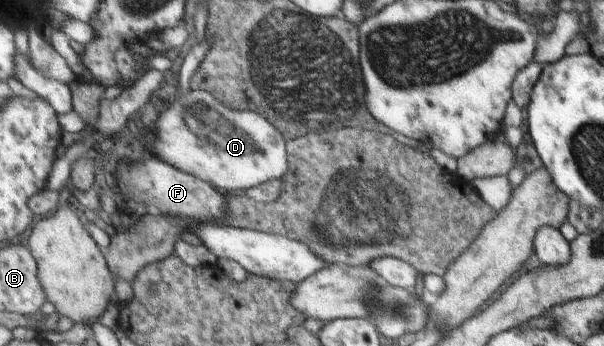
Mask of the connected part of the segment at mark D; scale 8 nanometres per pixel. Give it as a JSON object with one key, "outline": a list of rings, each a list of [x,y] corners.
{"outline":[[[193,91],[186,99],[176,99],[176,103],[168,104],[164,113],[159,115],[158,125],[154,123],[152,131],[156,137],[150,141],[154,153],[167,163],[172,163],[178,169],[192,173],[208,183],[212,183],[222,193],[236,191],[248,193],[258,185],[268,181],[283,180],[291,171],[288,158],[288,143],[284,133],[268,121],[268,117],[256,111],[232,111],[230,105],[224,105],[222,98],[217,98],[208,91]]]}

